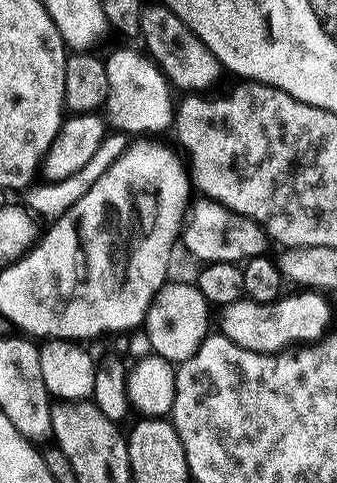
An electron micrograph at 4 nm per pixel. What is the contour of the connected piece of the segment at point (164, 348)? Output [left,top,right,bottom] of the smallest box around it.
[143,282,211,365]

